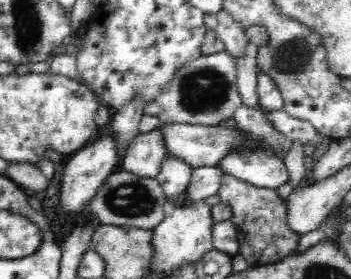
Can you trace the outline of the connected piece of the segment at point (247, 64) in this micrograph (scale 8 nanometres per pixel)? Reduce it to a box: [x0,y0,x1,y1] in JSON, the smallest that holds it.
[235,41,266,115]

